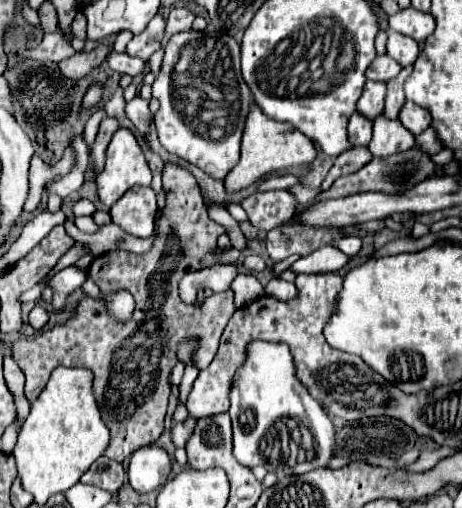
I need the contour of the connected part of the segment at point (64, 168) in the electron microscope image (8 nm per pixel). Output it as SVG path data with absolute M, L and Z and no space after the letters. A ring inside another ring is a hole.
M72 148L66 150L66 154L62 156L62 160L58 160L56 164L47 164L34 154L31 158L29 168L29 192L28 198L24 205L24 210L34 212L42 201L42 194L46 184L54 178L54 176L64 176L70 172L70 168L74 166L74 154Z

